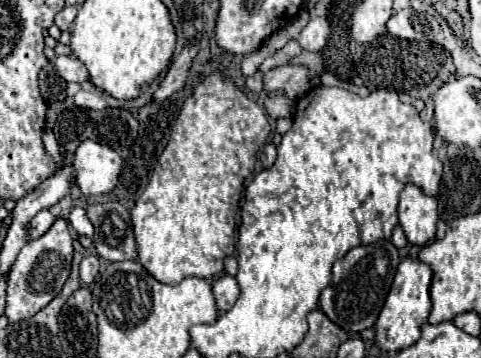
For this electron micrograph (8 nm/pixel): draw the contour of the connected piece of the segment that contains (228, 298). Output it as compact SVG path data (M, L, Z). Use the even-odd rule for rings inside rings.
M224 274L222 278L218 278L212 286L212 292L214 292L214 298L216 298L216 306L220 312L226 312L234 306L236 298L240 296L240 286L236 282L234 276L228 276Z

